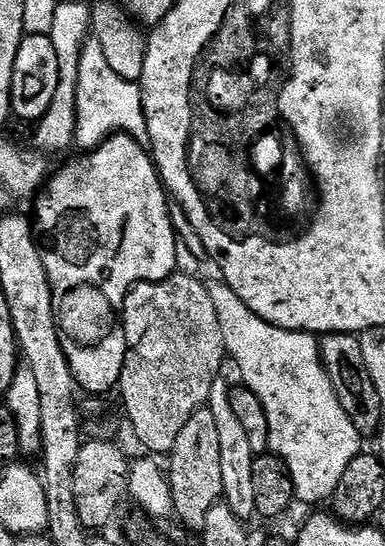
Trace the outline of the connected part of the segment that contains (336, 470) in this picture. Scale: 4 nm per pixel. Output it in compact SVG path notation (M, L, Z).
M213 281L207 283L209 289L209 297L213 297L213 305L217 308L217 321L221 321L221 337L227 346L227 353L230 362L235 362L235 367L239 370L242 386L247 387L260 398L261 405L264 406L265 416L268 417L268 439L267 446L270 454L279 458L285 466L287 466L288 473L291 475L292 485L294 487L294 498L300 503L319 503L322 499L330 500L334 491L337 489L338 481L341 475L345 473L345 469L349 468L349 463L353 461L359 454L361 454L361 438L357 433L357 429L353 427L349 415L345 413L345 409L341 407L341 402L338 401L337 393L334 392L334 387L330 383L330 379L326 373L326 367L322 363L320 355L320 340L314 334L306 331L286 331L280 327L274 327L271 323L267 323L261 317L257 317L257 313L253 313L249 309L249 305L245 305L245 301L241 301L237 297L237 293L229 286L228 283L222 281Z

